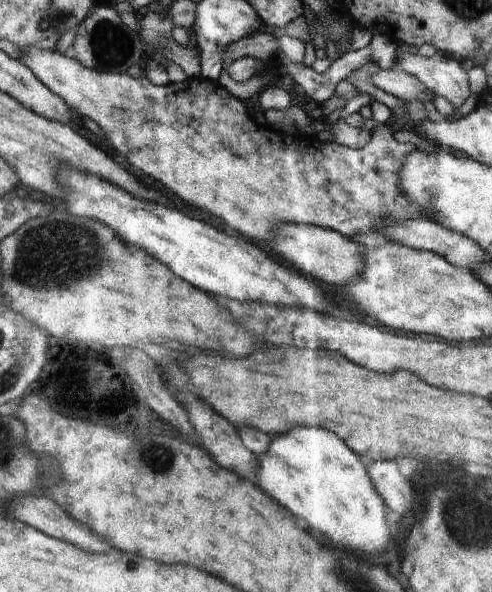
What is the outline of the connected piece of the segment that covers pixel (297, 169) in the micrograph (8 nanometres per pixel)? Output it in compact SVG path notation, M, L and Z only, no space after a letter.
M38 46L19 48L22 48L19 61L25 67L28 67L45 87L48 87L55 95L59 95L61 99L64 99L71 110L75 109L75 111L79 111L82 115L86 115L89 119L96 121L97 125L105 131L107 139L113 143L114 147L117 147L117 151L121 155L127 157L129 163L133 163L135 167L139 167L147 175L151 173L153 179L161 181L167 189L171 189L173 193L177 193L183 201L187 201L187 203L191 203L191 205L195 205L199 209L205 209L205 211L221 217L229 227L233 227L239 233L249 235L251 239L259 239L259 241L265 241L265 243L269 241L273 242L276 239L278 228L284 224L310 224L311 226L318 226L338 232L347 238L353 238L359 234L367 235L371 232L380 233L385 225L391 225L393 221L395 223L403 223L407 219L420 219L427 216L425 211L417 209L417 205L407 195L403 195L403 189L401 189L401 169L405 165L405 159L407 159L409 151L416 149L416 147L411 143L399 143L399 141L396 141L386 124L382 128L376 127L371 134L369 143L359 150L354 150L353 148L339 145L339 143L330 142L329 140L321 142L315 137L302 135L294 135L291 137L285 131L277 131L275 127L258 123L250 115L243 101L230 94L228 84L221 79L210 80L203 77L187 78L179 83L170 82L167 85L158 86L149 78L146 78L145 75L142 75L140 78L133 78L127 72L104 72L97 71L95 68L85 67L79 63L79 60L69 58L65 54L62 55L57 50L46 50Z

